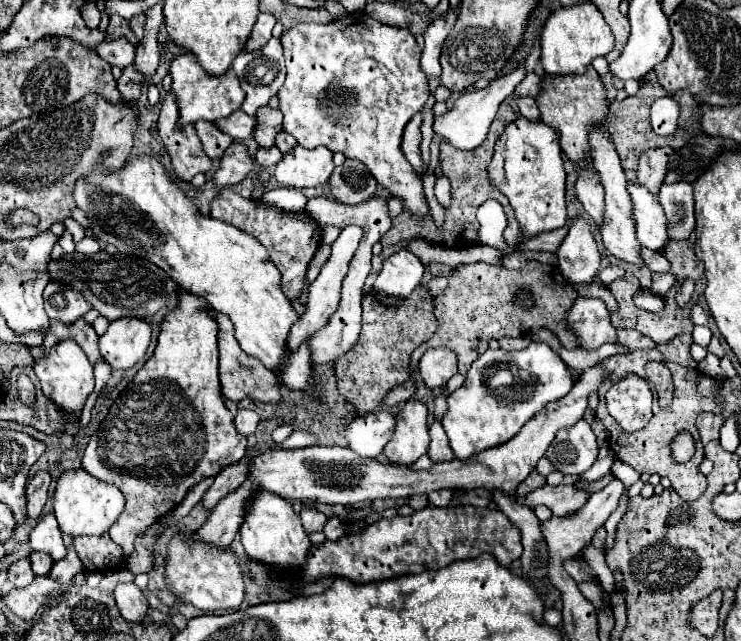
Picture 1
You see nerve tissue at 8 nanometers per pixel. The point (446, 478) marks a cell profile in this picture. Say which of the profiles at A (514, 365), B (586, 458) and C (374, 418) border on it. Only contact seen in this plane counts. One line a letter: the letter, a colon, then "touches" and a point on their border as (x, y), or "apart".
A: touches (519, 430)
B: touches (559, 430)
C: touches (360, 455)

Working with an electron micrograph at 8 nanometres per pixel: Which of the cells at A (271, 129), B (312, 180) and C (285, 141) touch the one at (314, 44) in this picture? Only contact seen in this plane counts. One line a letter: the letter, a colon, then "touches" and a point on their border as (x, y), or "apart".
A: touches (283, 117)
B: touches (316, 146)
C: touches (291, 134)

